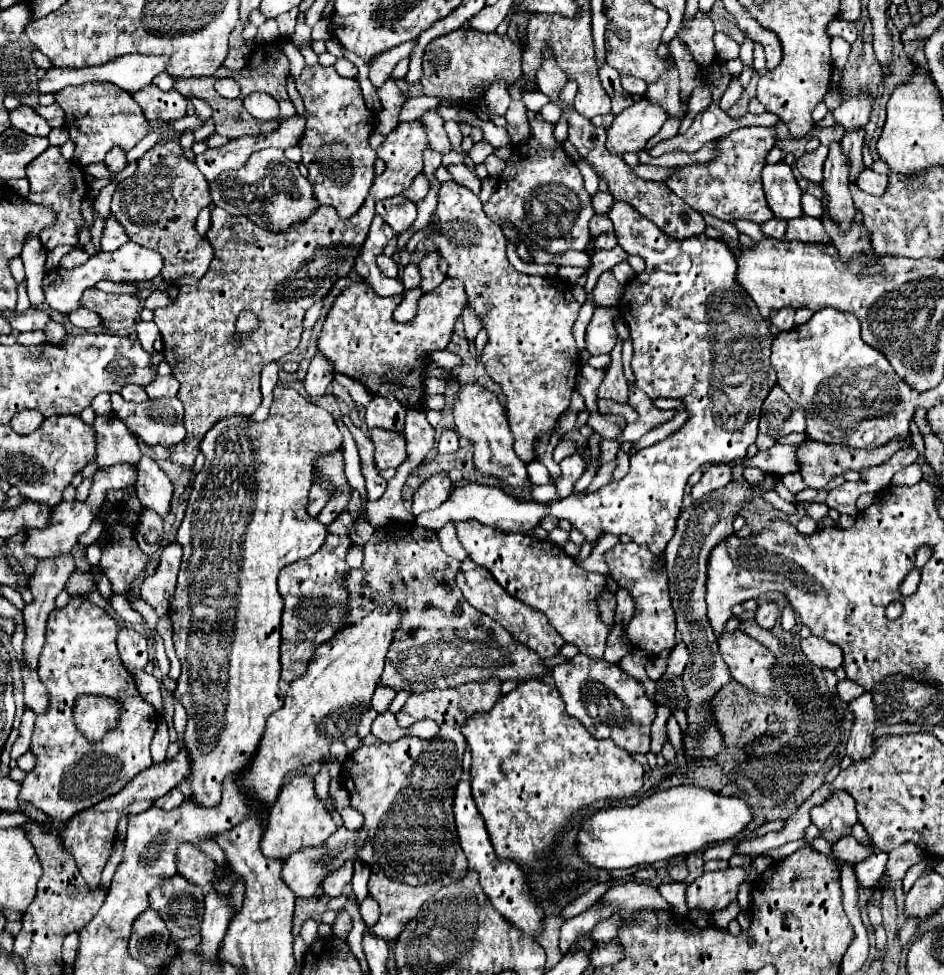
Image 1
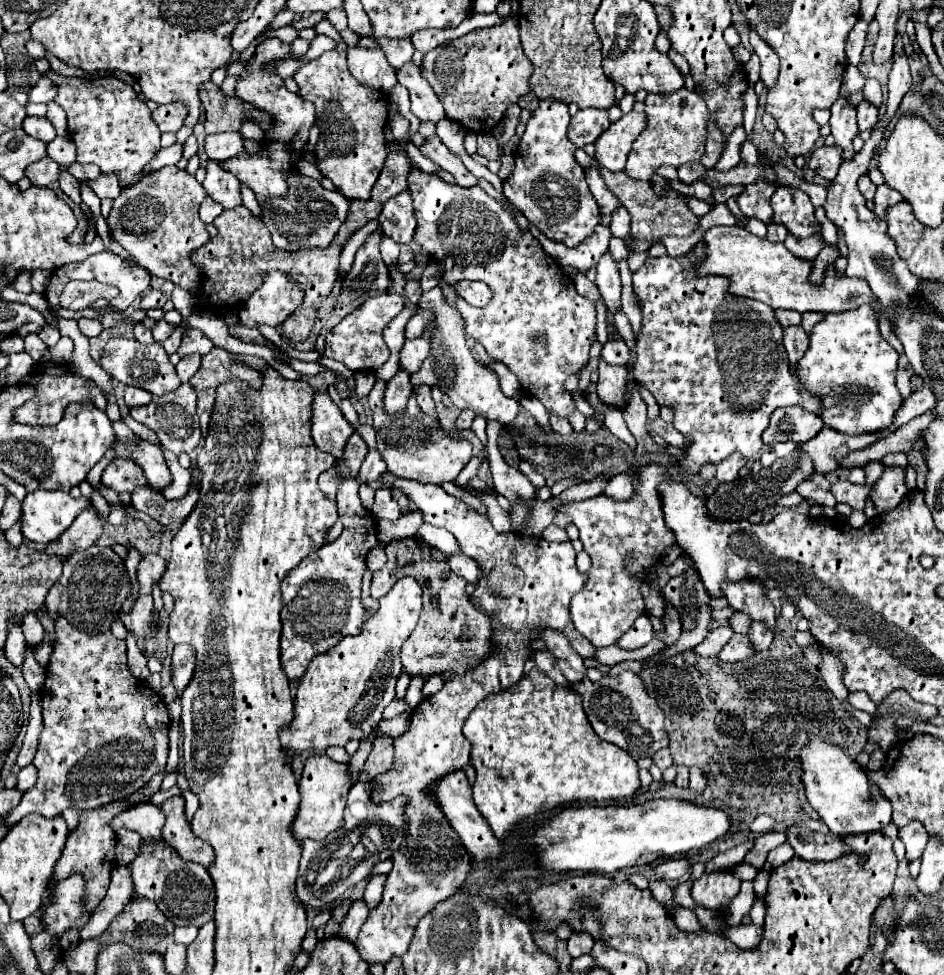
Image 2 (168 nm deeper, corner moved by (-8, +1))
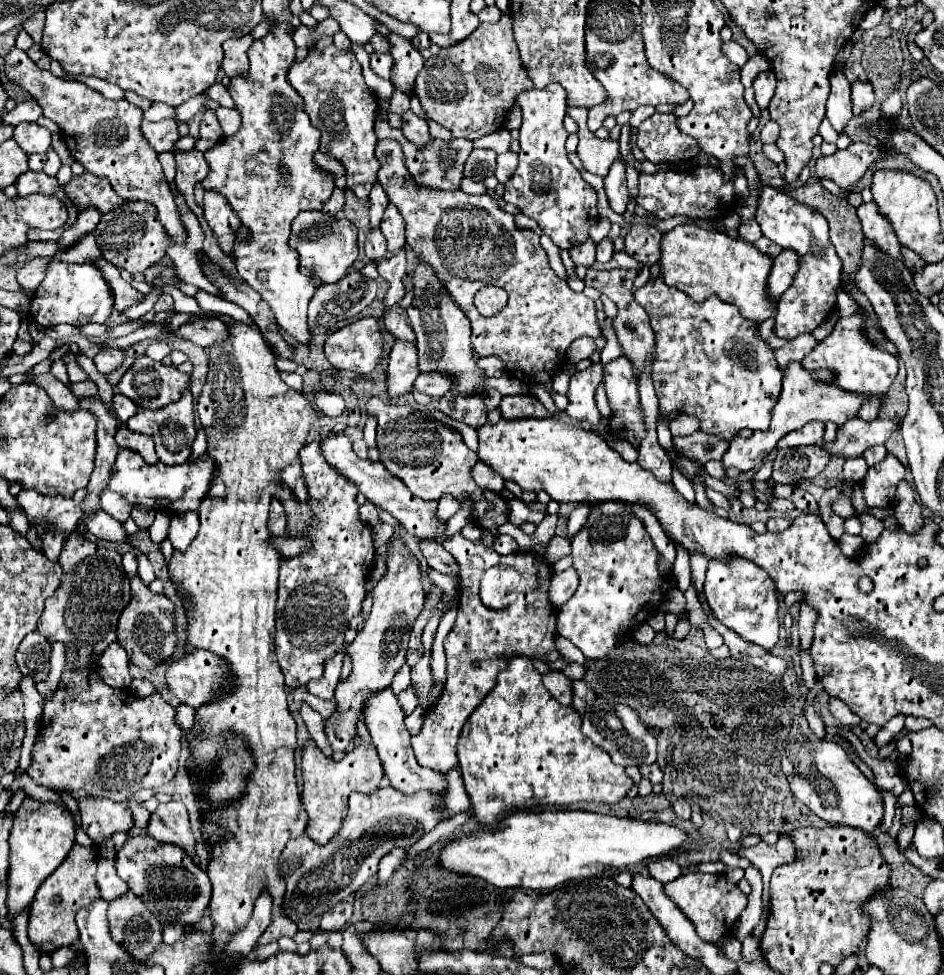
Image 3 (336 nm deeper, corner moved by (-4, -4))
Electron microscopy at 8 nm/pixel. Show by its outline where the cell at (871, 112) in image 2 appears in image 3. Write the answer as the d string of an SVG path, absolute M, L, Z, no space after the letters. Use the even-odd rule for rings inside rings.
M856 81L852 85L852 105L854 105L854 115L862 115L868 111L874 103L874 91L870 83L860 83Z

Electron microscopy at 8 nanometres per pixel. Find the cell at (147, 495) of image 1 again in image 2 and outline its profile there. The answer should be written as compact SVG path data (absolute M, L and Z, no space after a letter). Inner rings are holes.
M138 438L136 446L130 450L130 458L144 468L146 478L154 488L164 490L172 482L170 470L168 470L166 460L164 460L164 454L156 444Z

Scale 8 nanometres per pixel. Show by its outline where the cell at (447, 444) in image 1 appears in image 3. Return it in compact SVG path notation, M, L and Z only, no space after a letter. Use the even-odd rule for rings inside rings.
M448 391L440 399L440 411L470 427L480 427L486 423L486 407L484 407L482 395L480 397L456 397L456 393Z

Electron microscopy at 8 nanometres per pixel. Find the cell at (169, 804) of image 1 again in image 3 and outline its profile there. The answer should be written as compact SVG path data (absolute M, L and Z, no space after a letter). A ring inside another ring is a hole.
M178 801L158 805L158 809L150 817L148 835L160 843L174 843L182 847L190 857L196 857L196 839L190 829L188 811Z

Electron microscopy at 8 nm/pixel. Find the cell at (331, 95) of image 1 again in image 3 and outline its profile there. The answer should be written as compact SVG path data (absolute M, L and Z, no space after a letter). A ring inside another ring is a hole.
M334 45L326 47L324 51L310 49L304 61L290 67L288 81L304 99L304 109L310 115L312 125L322 131L320 151L326 151L344 165L348 189L354 191L356 197L366 199L376 183L376 173L380 169L380 163L374 155L378 141L374 133L378 101L368 89L358 61L354 69L354 59L356 57L352 51L340 51Z

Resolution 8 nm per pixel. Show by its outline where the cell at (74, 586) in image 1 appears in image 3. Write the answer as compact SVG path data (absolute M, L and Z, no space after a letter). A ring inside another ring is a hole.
M70 533L64 545L64 557L58 559L64 577L56 593L46 599L44 613L38 619L38 631L52 641L72 641L78 647L78 661L88 661L88 653L102 653L116 639L118 617L130 603L130 583L122 567L122 557L114 545L100 545Z

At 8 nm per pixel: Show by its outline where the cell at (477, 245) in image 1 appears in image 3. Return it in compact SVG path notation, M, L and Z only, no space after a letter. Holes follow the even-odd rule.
M382 139L376 143L376 159L380 161L378 183L384 187L390 203L400 209L406 221L408 247L420 257L420 261L426 261L434 269L438 281L444 285L448 295L452 295L454 303L470 319L472 349L476 351L476 355L498 355L512 377L520 379L522 383L540 385L550 393L552 375L564 369L566 351L572 341L576 341L578 337L598 339L602 335L594 301L588 299L584 293L574 293L568 283L552 271L548 255L538 243L538 235L534 231L518 229L514 223L514 215L504 213L488 195L468 195L464 191L442 191L416 185L412 173L404 163L400 145L390 139ZM484 285L496 285L506 289L508 293L508 305L494 317L482 317L472 301L472 297Z

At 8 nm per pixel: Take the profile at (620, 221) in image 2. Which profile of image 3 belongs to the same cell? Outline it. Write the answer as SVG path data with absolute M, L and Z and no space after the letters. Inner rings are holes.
M622 161L612 165L608 175L604 177L604 191L608 197L610 209L616 211L618 215L624 215L628 205L628 189L626 189L626 169Z

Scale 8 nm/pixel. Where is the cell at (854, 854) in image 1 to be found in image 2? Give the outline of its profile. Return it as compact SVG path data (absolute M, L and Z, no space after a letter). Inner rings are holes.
M808 820L802 824L794 824L786 830L788 844L794 850L794 856L806 862L820 860L836 860L842 852L850 848L840 842L840 836L832 834L822 820Z

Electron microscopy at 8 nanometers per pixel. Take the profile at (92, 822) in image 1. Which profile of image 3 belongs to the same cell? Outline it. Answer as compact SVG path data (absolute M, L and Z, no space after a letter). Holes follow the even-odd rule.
M74 843L64 863L40 885L32 905L30 905L30 923L28 923L28 937L30 941L40 947L42 951L54 951L62 945L74 945L78 941L78 927L76 927L76 913L90 903L100 899L100 889L96 883L96 867L100 861L98 847L84 847Z

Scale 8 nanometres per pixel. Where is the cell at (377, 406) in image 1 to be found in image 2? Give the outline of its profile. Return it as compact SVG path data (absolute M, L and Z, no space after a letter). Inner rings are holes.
M398 368L394 378L386 382L386 396L384 396L384 406L388 412L400 412L406 408L406 402L412 394L412 384L410 384L410 374L404 368Z

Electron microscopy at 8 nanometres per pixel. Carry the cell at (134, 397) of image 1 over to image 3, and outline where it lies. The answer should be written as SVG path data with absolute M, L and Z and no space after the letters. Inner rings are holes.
M116 393L116 395L114 395L114 411L116 411L116 415L120 417L120 421L126 423L126 421L138 411L138 405L136 405L132 399L124 397L122 393Z

